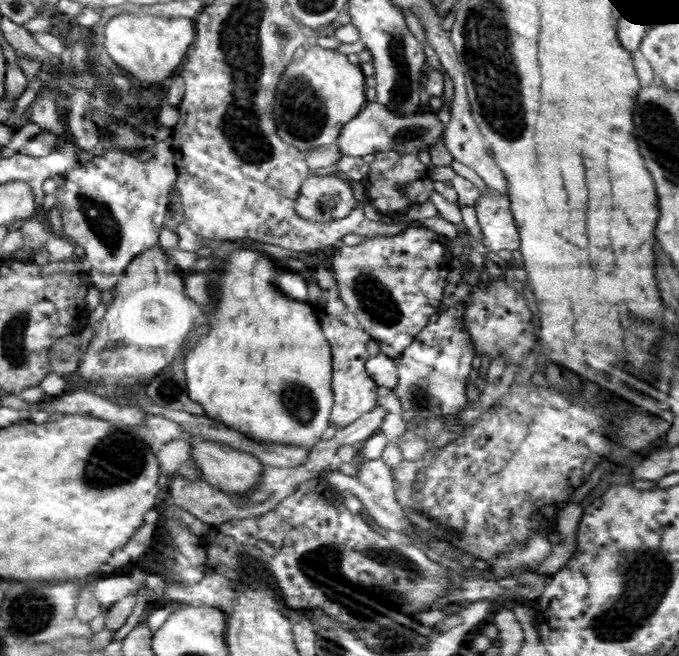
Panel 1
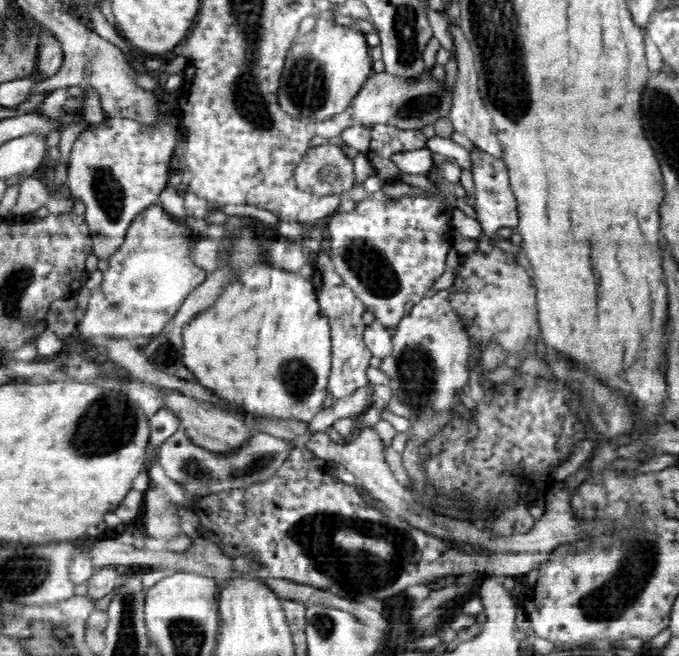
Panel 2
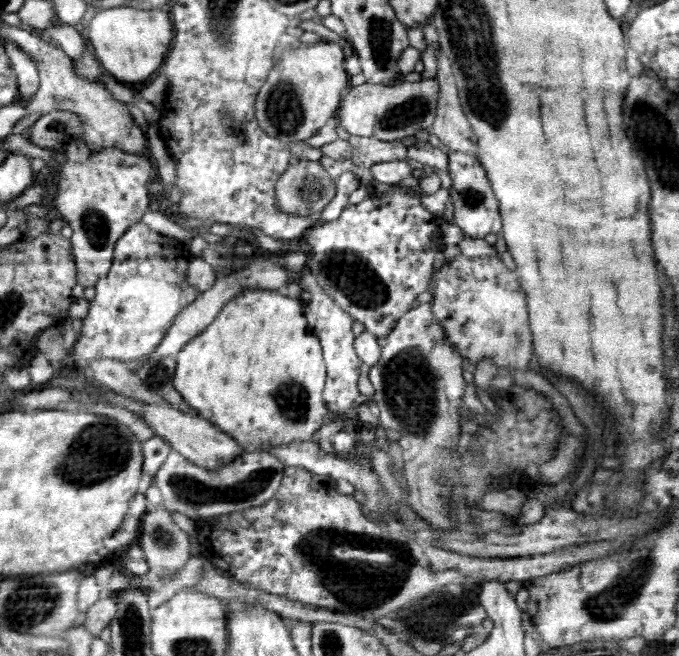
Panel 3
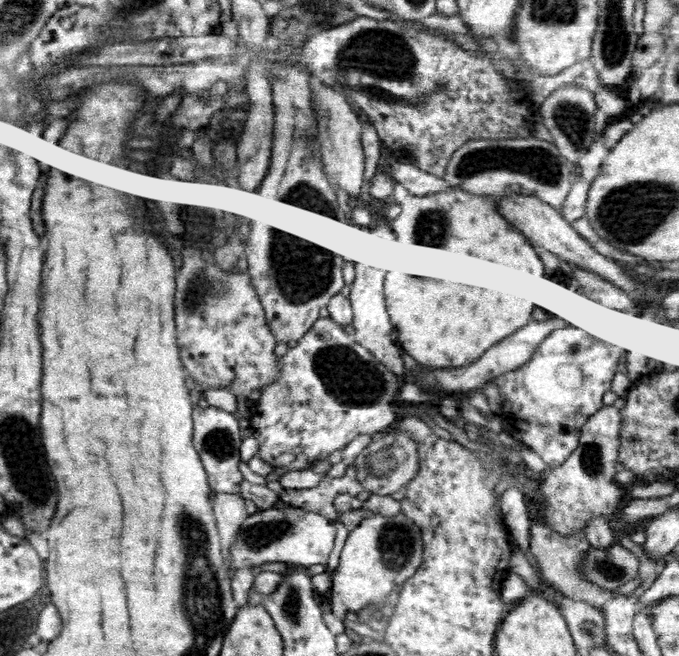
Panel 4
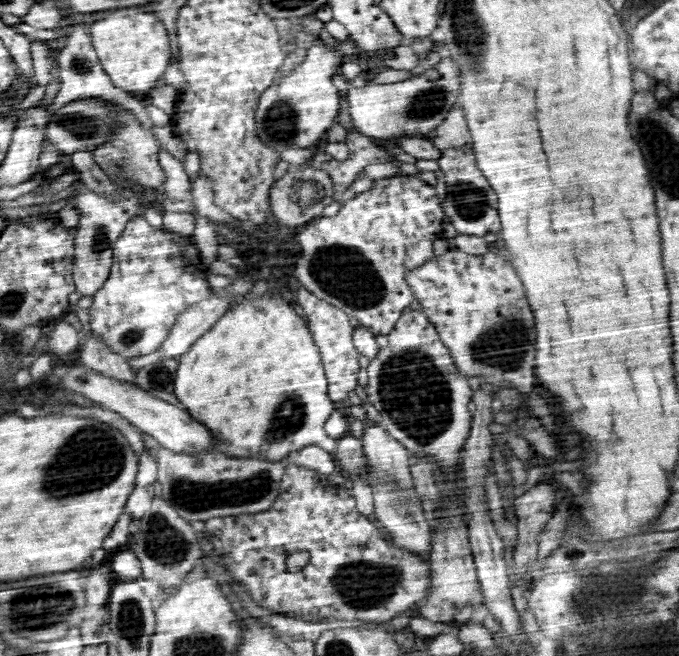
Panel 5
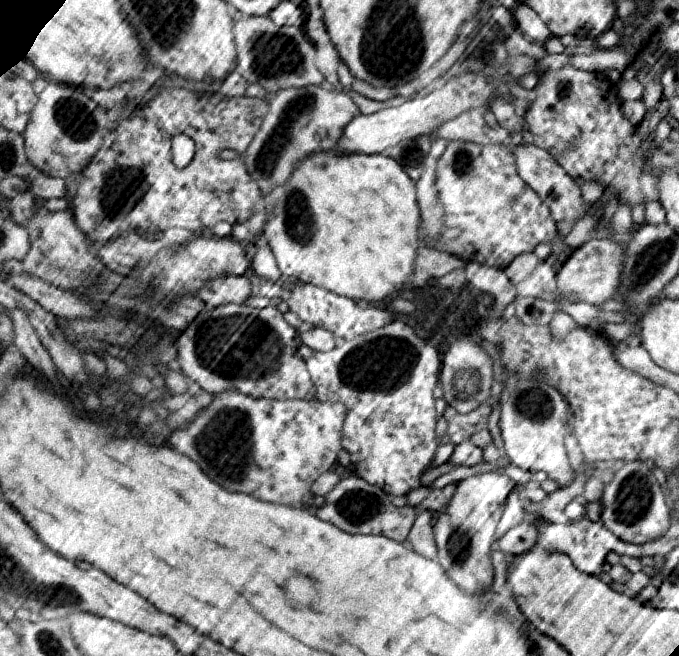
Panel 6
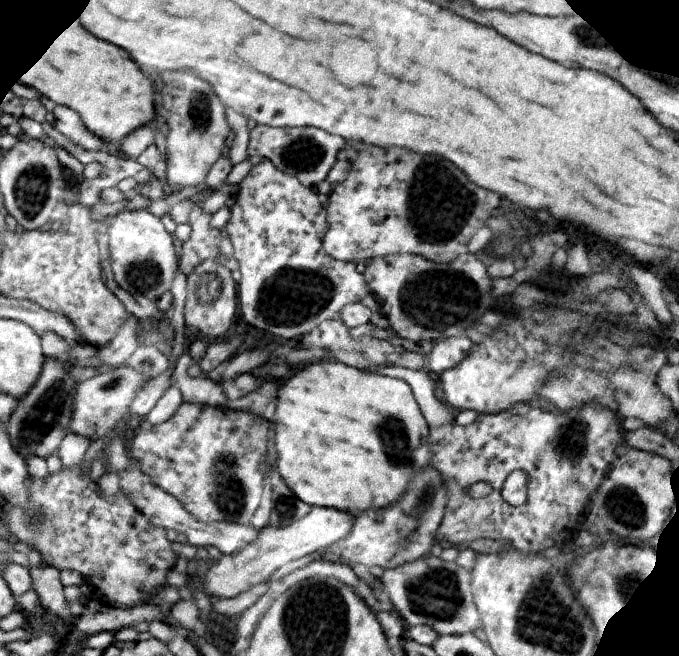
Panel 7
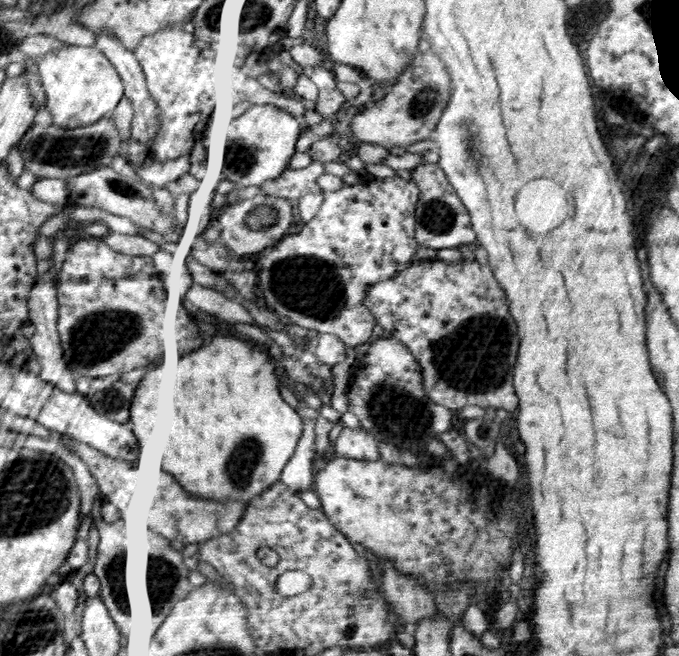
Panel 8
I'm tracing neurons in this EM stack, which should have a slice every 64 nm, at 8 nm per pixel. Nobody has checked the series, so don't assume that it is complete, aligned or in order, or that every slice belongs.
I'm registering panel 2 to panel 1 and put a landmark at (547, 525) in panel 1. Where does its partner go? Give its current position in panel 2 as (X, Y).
(538, 501)

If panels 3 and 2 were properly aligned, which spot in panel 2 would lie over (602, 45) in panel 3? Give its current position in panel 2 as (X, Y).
(626, 45)

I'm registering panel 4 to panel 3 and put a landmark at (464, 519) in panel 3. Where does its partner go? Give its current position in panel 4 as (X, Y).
(272, 102)

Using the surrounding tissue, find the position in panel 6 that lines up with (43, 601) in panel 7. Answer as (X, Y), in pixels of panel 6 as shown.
(661, 86)

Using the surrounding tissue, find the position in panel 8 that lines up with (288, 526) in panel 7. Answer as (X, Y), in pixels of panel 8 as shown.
(97, 413)

